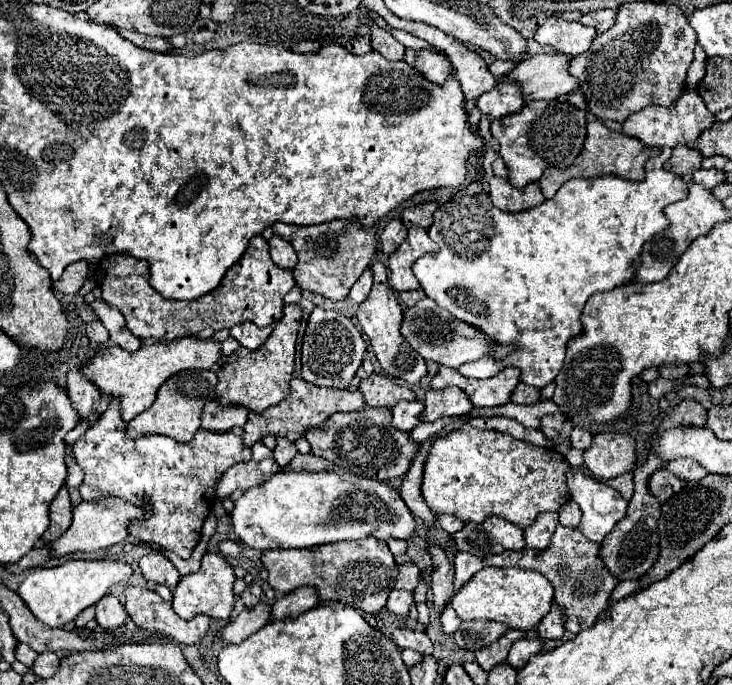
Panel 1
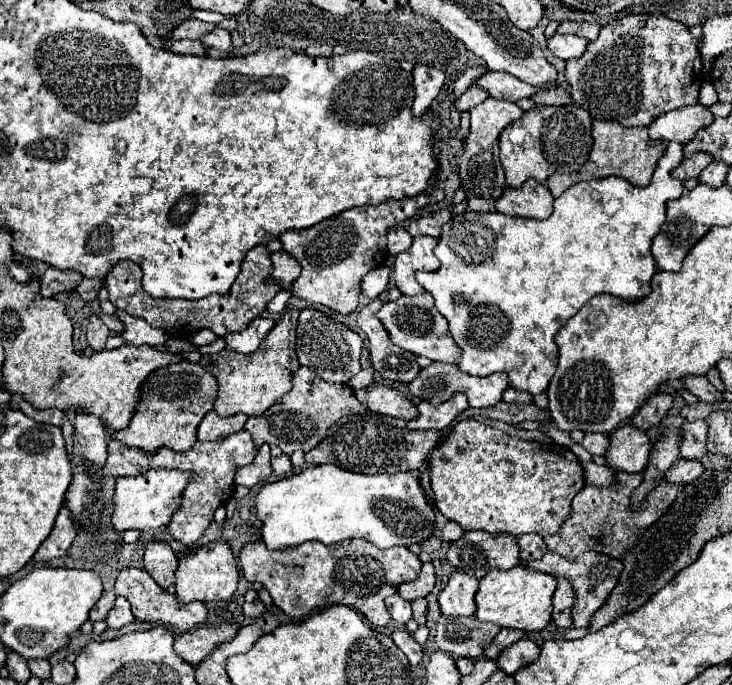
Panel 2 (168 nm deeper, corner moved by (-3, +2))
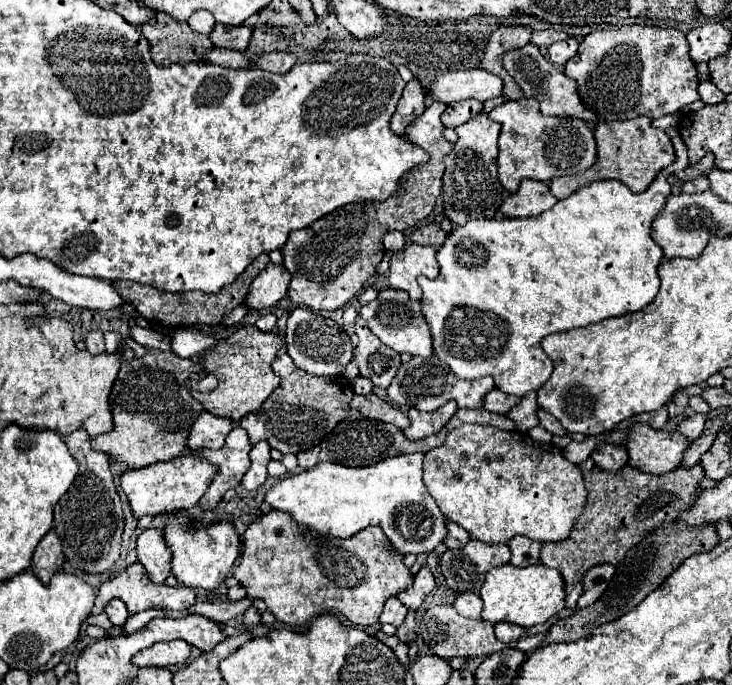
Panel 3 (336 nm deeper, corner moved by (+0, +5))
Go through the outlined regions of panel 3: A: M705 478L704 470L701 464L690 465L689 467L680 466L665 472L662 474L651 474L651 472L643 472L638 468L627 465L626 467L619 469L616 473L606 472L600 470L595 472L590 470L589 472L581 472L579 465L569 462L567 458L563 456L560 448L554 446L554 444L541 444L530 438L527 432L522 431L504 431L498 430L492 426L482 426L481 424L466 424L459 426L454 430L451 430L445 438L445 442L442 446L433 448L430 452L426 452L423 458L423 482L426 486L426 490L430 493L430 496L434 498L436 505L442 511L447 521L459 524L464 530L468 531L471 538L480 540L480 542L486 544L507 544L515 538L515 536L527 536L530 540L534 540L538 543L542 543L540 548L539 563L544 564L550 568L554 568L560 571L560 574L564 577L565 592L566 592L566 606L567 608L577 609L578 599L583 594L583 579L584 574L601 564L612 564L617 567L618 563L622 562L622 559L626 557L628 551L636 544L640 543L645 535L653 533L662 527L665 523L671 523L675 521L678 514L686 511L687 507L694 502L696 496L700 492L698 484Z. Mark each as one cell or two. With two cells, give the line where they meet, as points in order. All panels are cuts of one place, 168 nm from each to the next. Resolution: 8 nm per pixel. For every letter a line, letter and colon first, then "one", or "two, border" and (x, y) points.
A: two, border (583, 473), (587, 492), (583, 510), (565, 538), (542, 543)

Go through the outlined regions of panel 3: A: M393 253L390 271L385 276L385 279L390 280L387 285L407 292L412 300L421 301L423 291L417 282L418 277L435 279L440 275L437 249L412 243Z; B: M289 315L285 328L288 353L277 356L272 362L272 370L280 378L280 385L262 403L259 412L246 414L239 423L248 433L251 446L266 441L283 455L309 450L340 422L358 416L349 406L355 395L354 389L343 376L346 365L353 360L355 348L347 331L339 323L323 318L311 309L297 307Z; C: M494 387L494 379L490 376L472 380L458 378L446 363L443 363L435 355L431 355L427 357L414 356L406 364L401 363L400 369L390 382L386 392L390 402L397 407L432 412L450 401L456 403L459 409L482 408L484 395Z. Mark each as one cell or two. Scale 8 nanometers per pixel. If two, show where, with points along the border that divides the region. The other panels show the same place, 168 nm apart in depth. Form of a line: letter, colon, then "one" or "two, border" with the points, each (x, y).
A: one
B: two, border (288, 353), (287, 355), (298, 367), (309, 373), (326, 376), (342, 375)
C: one

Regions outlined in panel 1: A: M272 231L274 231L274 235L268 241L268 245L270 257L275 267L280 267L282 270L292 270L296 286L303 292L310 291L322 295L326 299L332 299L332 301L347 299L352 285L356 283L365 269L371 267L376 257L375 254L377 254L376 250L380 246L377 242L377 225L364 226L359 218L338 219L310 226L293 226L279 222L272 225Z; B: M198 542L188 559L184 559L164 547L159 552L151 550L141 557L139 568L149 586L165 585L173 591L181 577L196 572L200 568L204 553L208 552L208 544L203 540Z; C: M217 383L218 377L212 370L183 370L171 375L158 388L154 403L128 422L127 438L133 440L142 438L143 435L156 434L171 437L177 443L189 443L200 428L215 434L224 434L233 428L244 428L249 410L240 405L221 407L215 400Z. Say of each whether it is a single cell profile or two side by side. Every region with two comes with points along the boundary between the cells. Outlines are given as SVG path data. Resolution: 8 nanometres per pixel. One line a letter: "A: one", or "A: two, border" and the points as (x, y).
A: two, border (274, 235), (284, 238), (295, 250), (297, 262), (293, 270)
B: two, border (158, 552), (161, 552), (168, 559), (181, 576)
C: two, border (214, 400), (208, 401), (201, 409), (199, 422), (201, 427)

